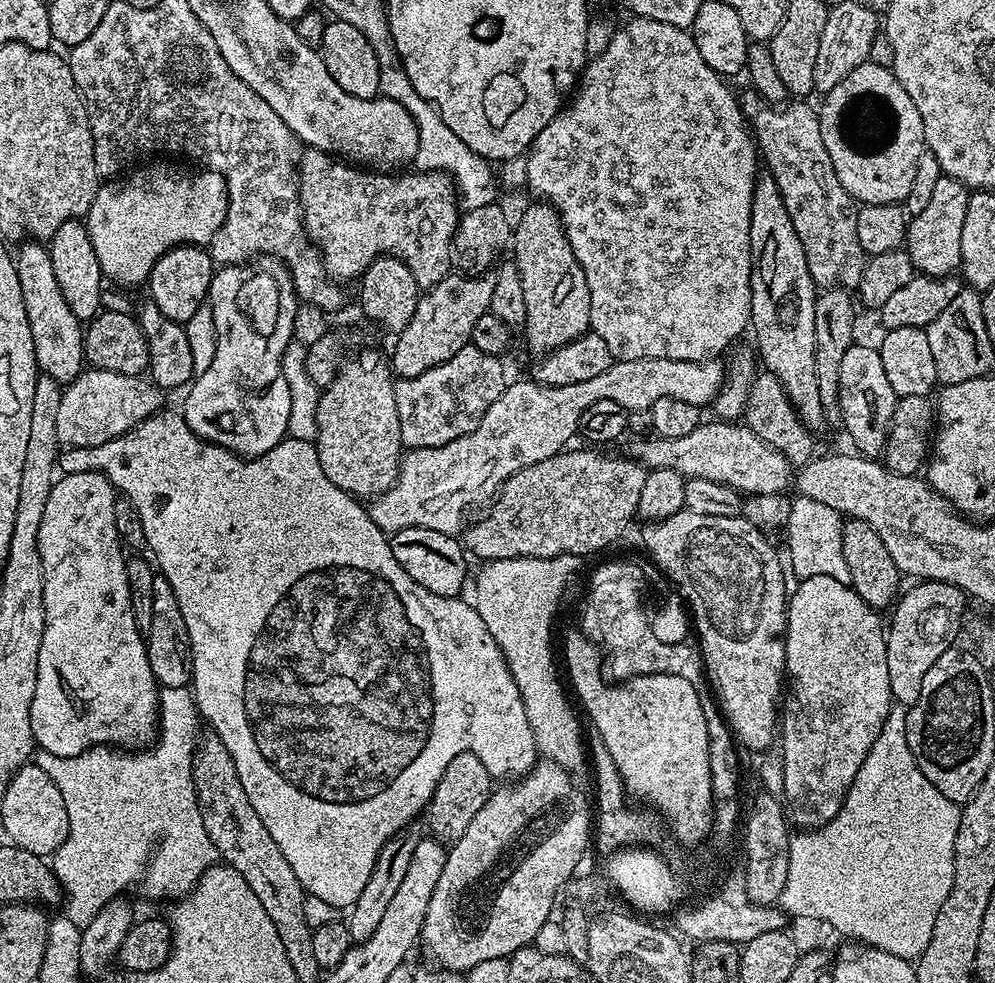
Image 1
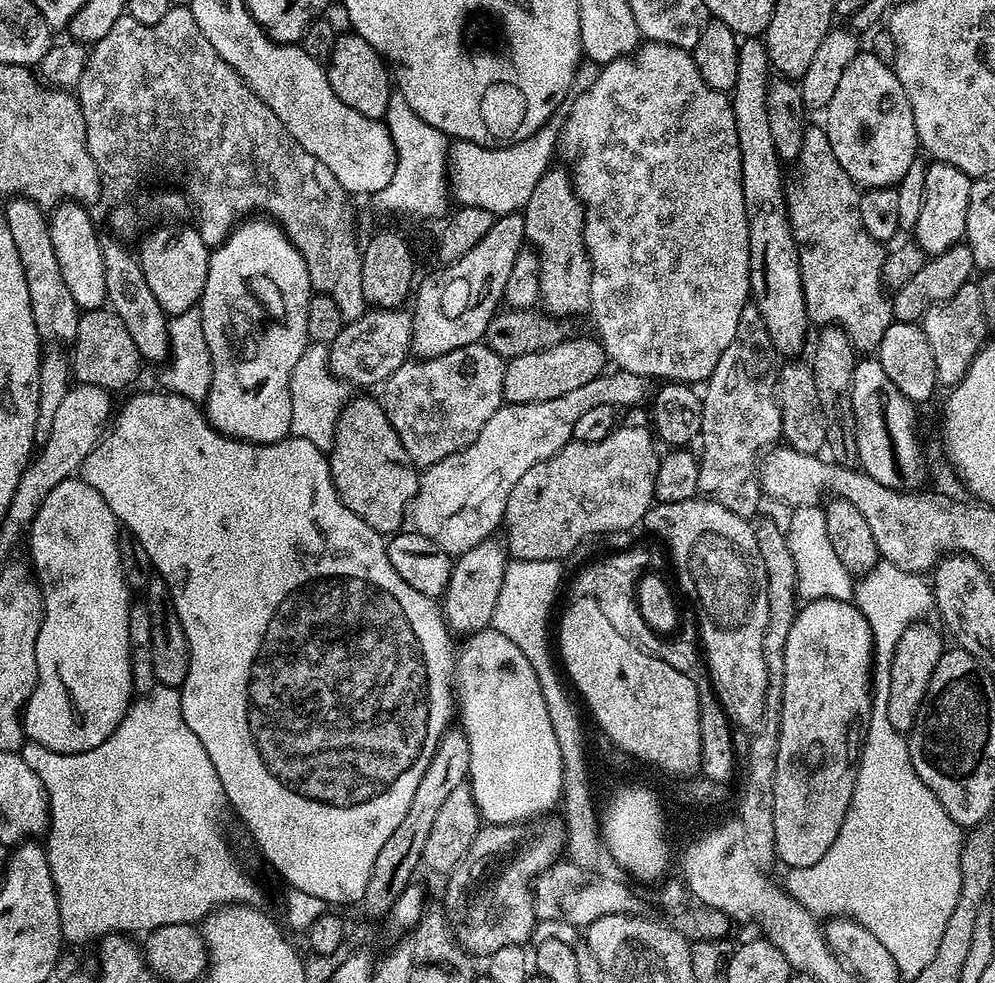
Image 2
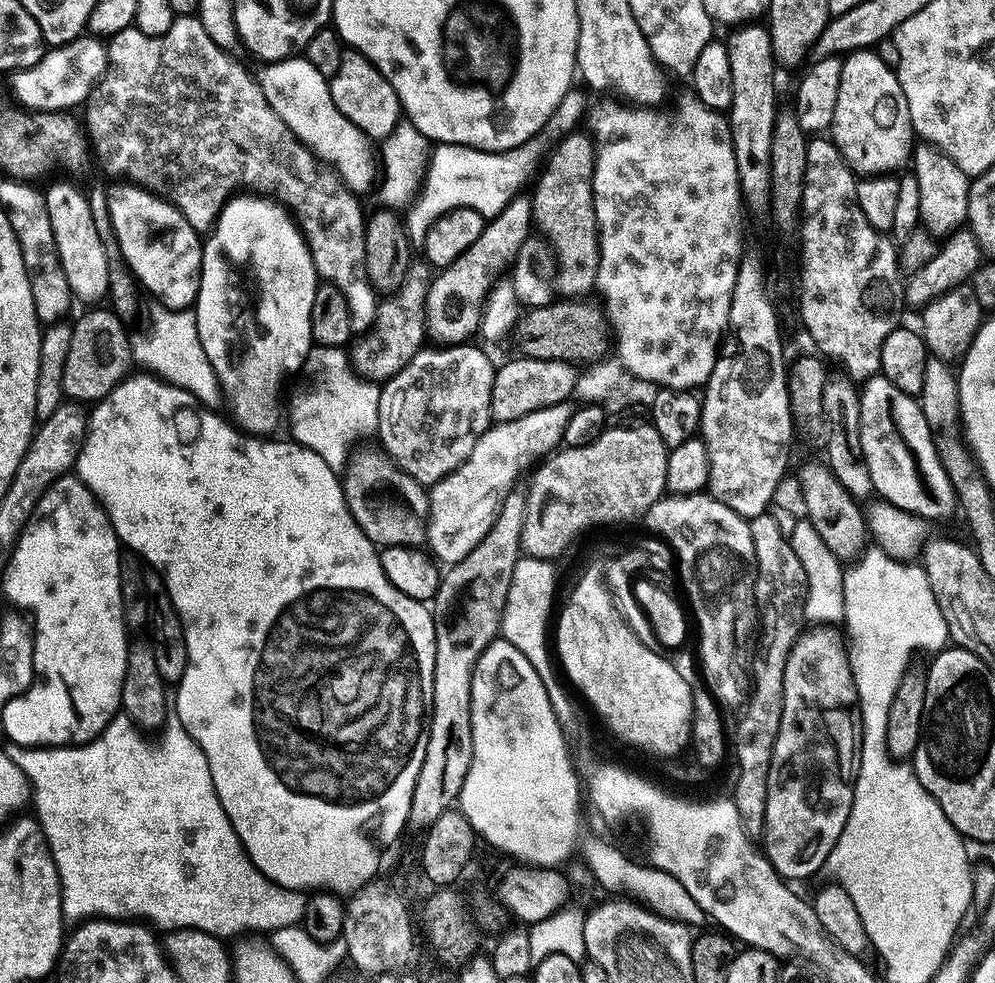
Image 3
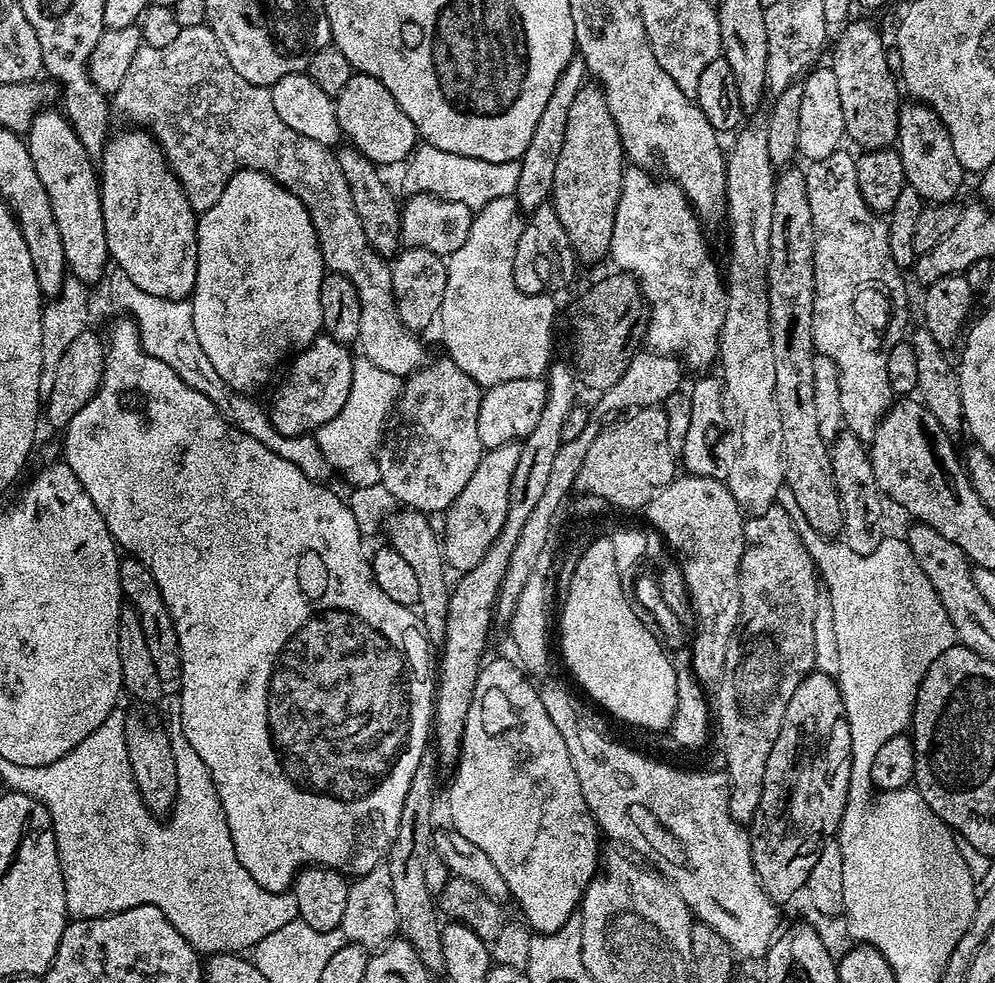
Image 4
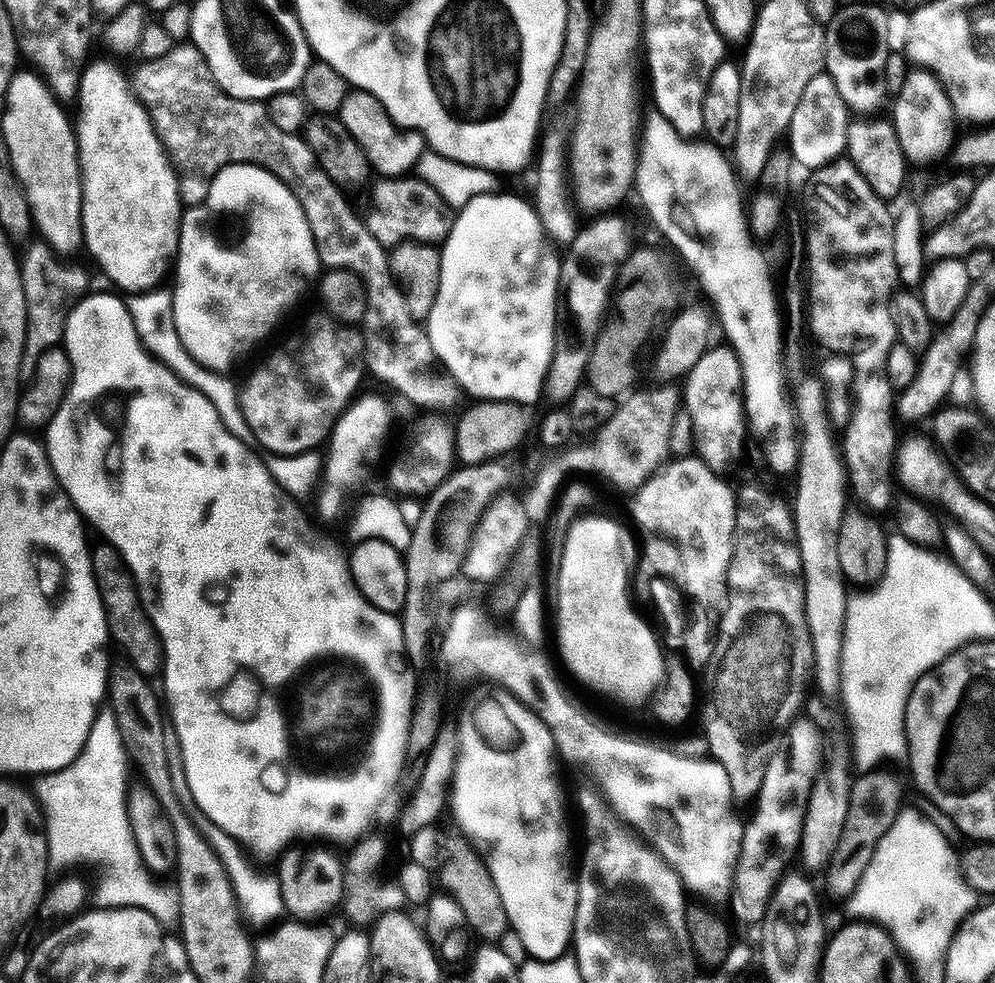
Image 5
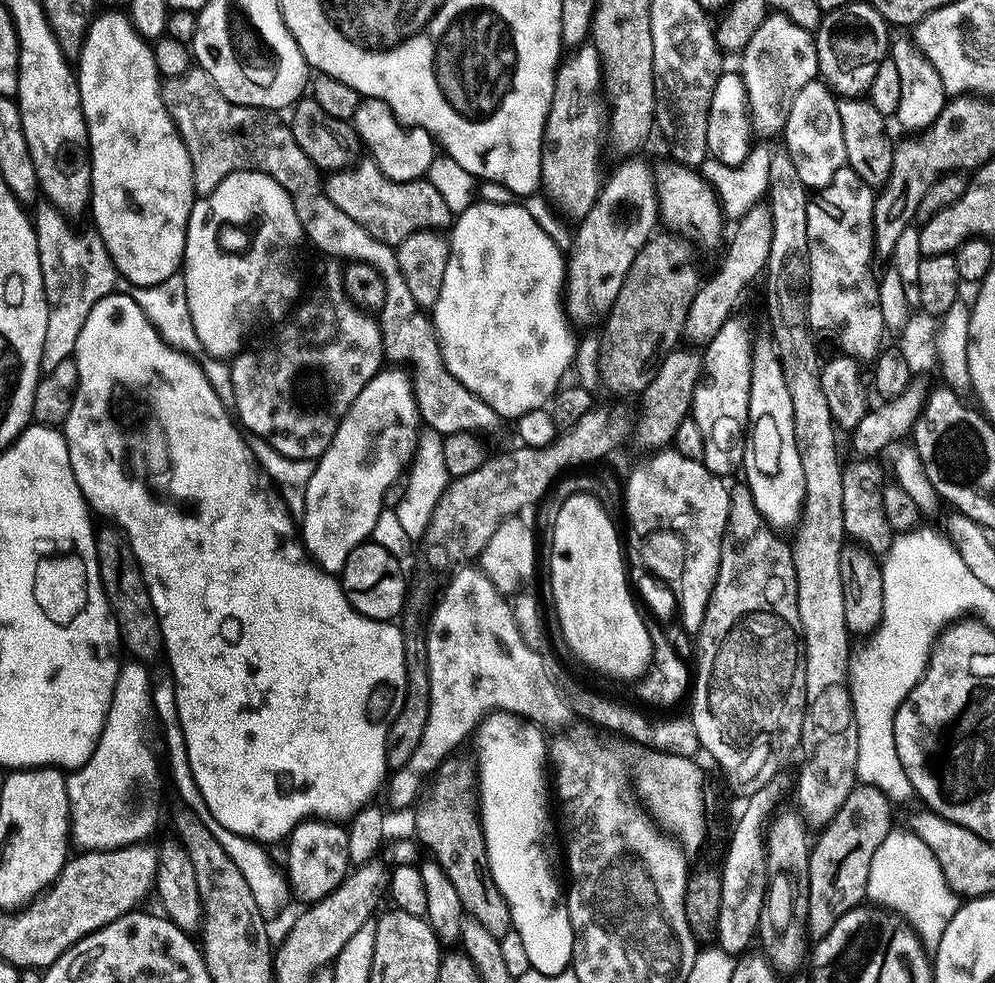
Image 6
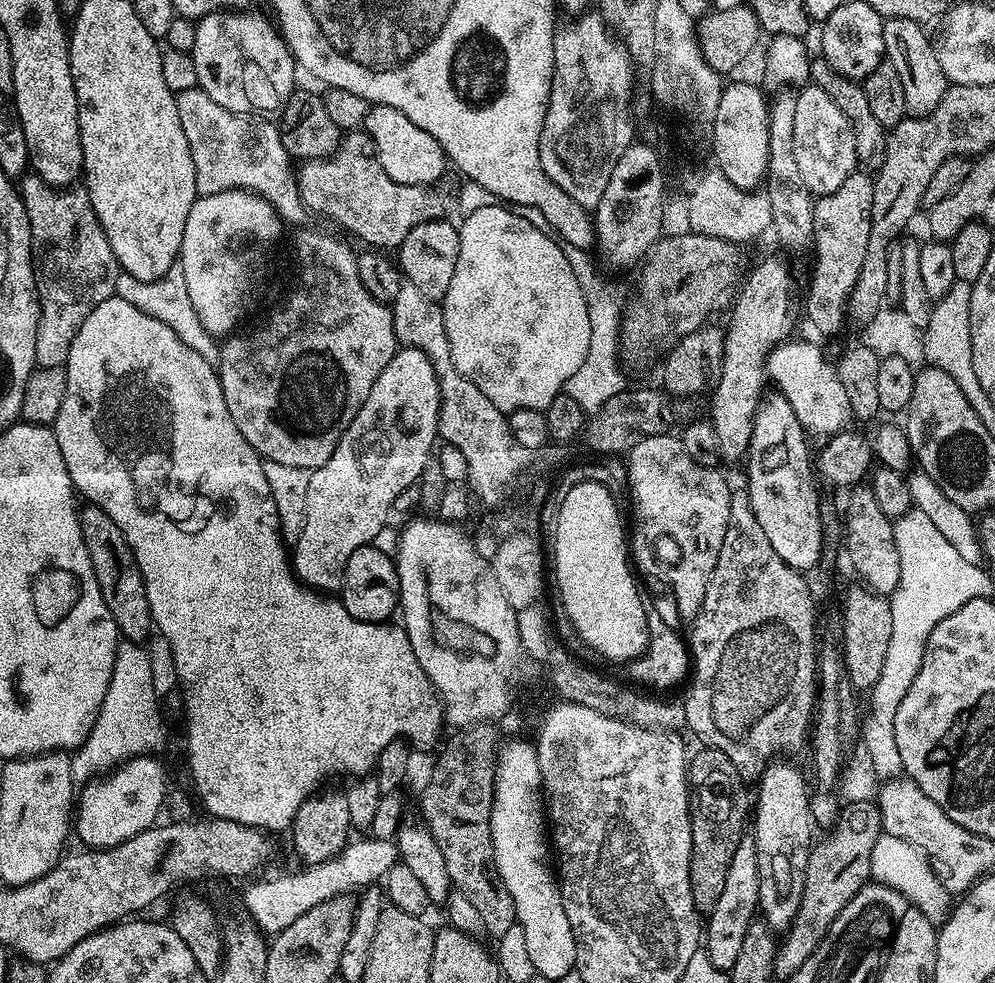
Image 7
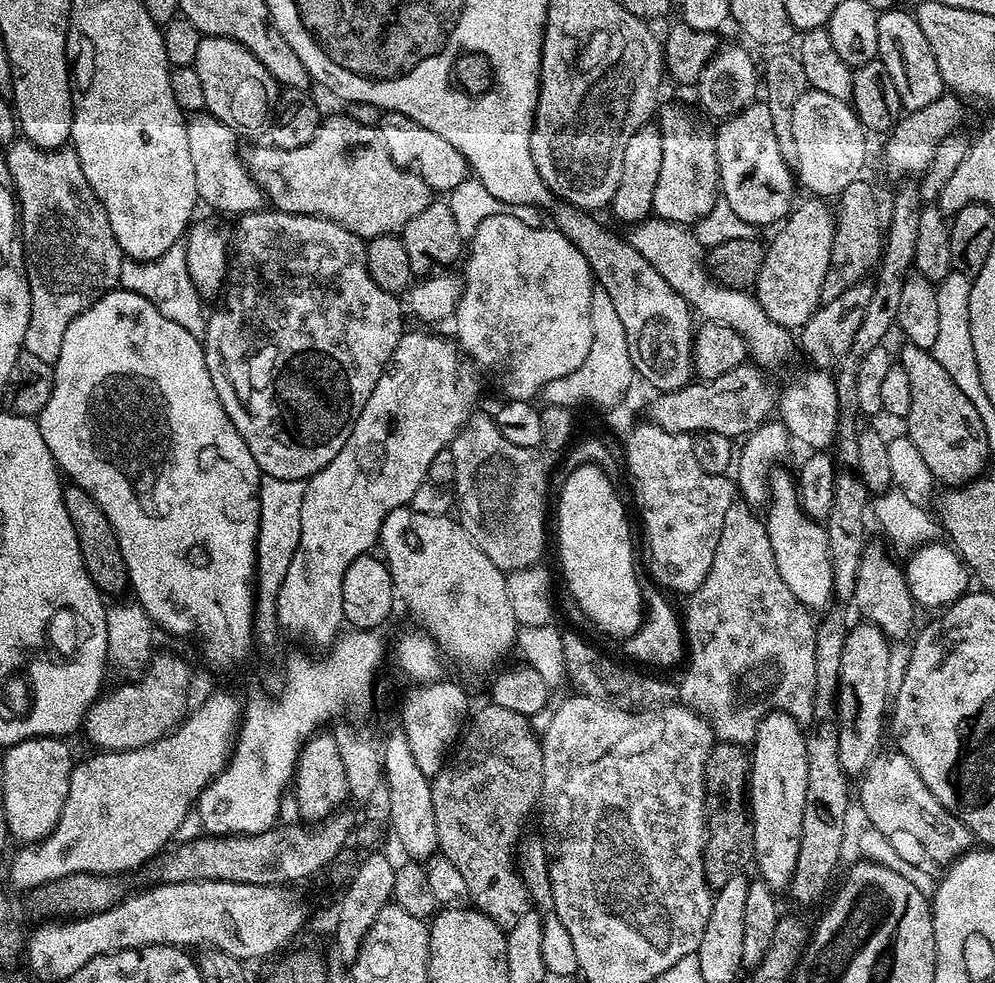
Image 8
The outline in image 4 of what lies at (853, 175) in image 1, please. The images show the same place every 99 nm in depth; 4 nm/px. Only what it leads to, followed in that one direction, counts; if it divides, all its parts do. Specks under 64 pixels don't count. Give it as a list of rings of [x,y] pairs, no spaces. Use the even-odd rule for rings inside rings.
[[[854,20],[839,29],[840,37],[832,52],[831,79],[838,86],[844,131],[849,141],[852,139],[854,143],[861,144],[861,149],[887,148],[897,139],[900,130],[901,89],[897,77],[886,66],[886,41],[880,37],[879,30],[864,20]]]

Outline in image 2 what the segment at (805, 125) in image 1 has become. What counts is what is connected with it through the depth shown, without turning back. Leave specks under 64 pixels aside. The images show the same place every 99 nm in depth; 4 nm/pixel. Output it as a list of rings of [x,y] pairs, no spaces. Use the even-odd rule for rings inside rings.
[[[812,126],[805,127],[804,145],[800,151],[800,157],[791,165],[792,176],[786,180],[786,199],[788,201],[788,220],[792,223],[792,237],[796,240],[796,249],[798,250],[798,258],[800,259],[800,277],[802,278],[802,290],[804,291],[804,301],[806,302],[806,310],[808,311],[808,319],[816,326],[835,326],[842,329],[846,335],[852,339],[852,347],[861,353],[871,353],[882,342],[882,334],[894,323],[892,315],[892,301],[886,295],[886,285],[884,282],[884,258],[886,248],[881,241],[870,238],[870,234],[866,234],[866,226],[862,226],[862,214],[858,214],[858,202],[860,201],[860,192],[858,185],[850,179],[846,174],[846,170],[842,170],[842,166],[838,166],[838,158],[834,158],[834,150],[830,150],[830,142],[826,138],[823,127]]]

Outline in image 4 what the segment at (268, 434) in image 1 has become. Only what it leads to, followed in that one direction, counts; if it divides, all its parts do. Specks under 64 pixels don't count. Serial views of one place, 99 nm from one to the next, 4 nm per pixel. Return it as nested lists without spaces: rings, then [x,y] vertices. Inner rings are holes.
[[[235,172],[228,183],[224,185],[220,200],[210,206],[199,217],[198,227],[196,229],[196,239],[200,245],[198,250],[198,262],[196,263],[196,288],[192,291],[190,303],[192,313],[194,314],[194,334],[198,334],[198,346],[202,346],[206,358],[222,374],[222,382],[226,382],[232,387],[236,394],[256,394],[260,387],[272,376],[272,367],[295,347],[301,350],[308,347],[312,341],[321,335],[324,323],[322,322],[322,302],[320,301],[320,287],[326,275],[324,259],[320,253],[320,243],[316,237],[316,231],[312,225],[310,214],[302,206],[302,202],[294,194],[290,194],[276,181],[263,172]]]

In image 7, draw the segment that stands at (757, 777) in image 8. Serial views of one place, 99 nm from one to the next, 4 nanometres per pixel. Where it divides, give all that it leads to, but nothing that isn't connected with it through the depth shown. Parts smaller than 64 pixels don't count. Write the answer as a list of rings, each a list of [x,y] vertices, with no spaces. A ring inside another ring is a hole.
[[[773,762],[760,775],[758,787],[754,792],[754,824],[756,820],[756,861],[758,862],[758,878],[760,879],[759,915],[768,923],[773,933],[783,934],[794,922],[794,914],[802,902],[802,890],[806,882],[806,866],[814,847],[812,830],[814,823],[811,814],[809,785],[804,785],[804,776],[792,764]]]

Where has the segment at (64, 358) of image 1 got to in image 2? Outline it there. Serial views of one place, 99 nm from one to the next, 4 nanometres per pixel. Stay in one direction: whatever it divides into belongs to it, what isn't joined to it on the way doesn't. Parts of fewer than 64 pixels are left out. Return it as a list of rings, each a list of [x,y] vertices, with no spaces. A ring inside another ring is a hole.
[[[24,196],[9,199],[5,204],[8,205],[2,208],[2,214],[6,218],[6,226],[10,226],[10,238],[14,238],[14,246],[18,250],[22,274],[26,274],[26,290],[30,290],[30,310],[34,314],[34,326],[41,341],[52,346],[67,345],[78,334],[82,309],[74,302],[66,281],[62,278],[58,254],[54,254],[54,246],[50,243],[50,226],[45,209]]]

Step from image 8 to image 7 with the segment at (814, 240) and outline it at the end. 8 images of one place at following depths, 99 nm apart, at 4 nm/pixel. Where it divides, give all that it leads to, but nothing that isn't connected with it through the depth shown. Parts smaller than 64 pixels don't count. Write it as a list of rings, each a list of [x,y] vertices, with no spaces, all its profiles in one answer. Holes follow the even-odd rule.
[[[768,256],[752,273],[743,277],[739,285],[740,293],[736,296],[736,305],[732,308],[732,321],[724,332],[724,361],[720,363],[720,370],[714,380],[712,392],[712,416],[710,423],[716,439],[716,453],[726,465],[735,460],[743,461],[748,454],[750,438],[752,437],[752,423],[756,417],[756,410],[762,403],[764,384],[766,386],[765,359],[778,342],[787,341],[793,335],[792,327],[796,324],[796,316],[792,313],[792,296],[788,287],[792,284],[792,272],[776,256]]]

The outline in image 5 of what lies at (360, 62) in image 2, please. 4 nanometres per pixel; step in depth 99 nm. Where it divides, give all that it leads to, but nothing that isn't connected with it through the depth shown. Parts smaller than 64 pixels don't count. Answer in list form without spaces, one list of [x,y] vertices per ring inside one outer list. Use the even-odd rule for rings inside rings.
[[[348,91],[339,108],[338,118],[346,126],[346,130],[350,130],[358,146],[362,146],[366,158],[372,164],[373,173],[381,177],[399,178],[411,173],[417,167],[420,156],[426,151],[424,135],[415,130],[405,130],[395,124],[382,102],[378,102],[378,98],[374,98],[374,94],[369,92]]]

